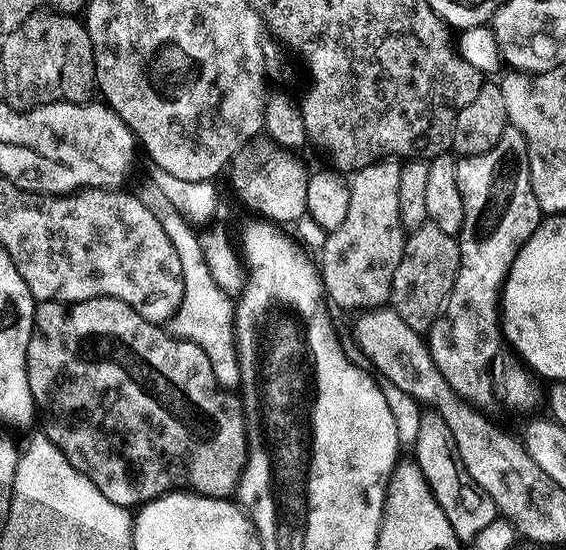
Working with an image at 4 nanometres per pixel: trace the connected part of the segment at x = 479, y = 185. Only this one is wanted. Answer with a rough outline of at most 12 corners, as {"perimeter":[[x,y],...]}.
{"perimeter":[[511,124],[456,158],[460,267],[426,341],[465,402],[500,386],[500,292],[542,211]]}

